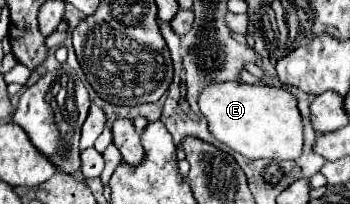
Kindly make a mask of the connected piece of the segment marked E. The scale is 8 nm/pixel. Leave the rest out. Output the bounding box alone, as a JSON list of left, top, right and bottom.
[198,82,302,160]

